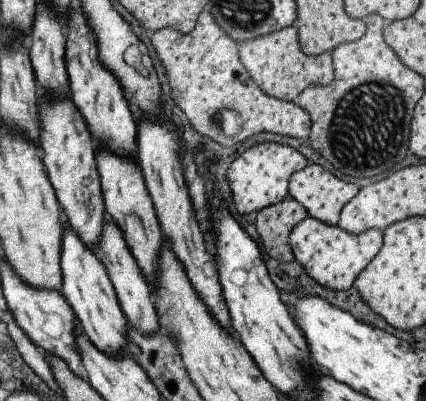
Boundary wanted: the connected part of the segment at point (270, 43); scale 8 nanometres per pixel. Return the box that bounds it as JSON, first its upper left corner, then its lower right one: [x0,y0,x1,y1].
[238,25,333,101]

